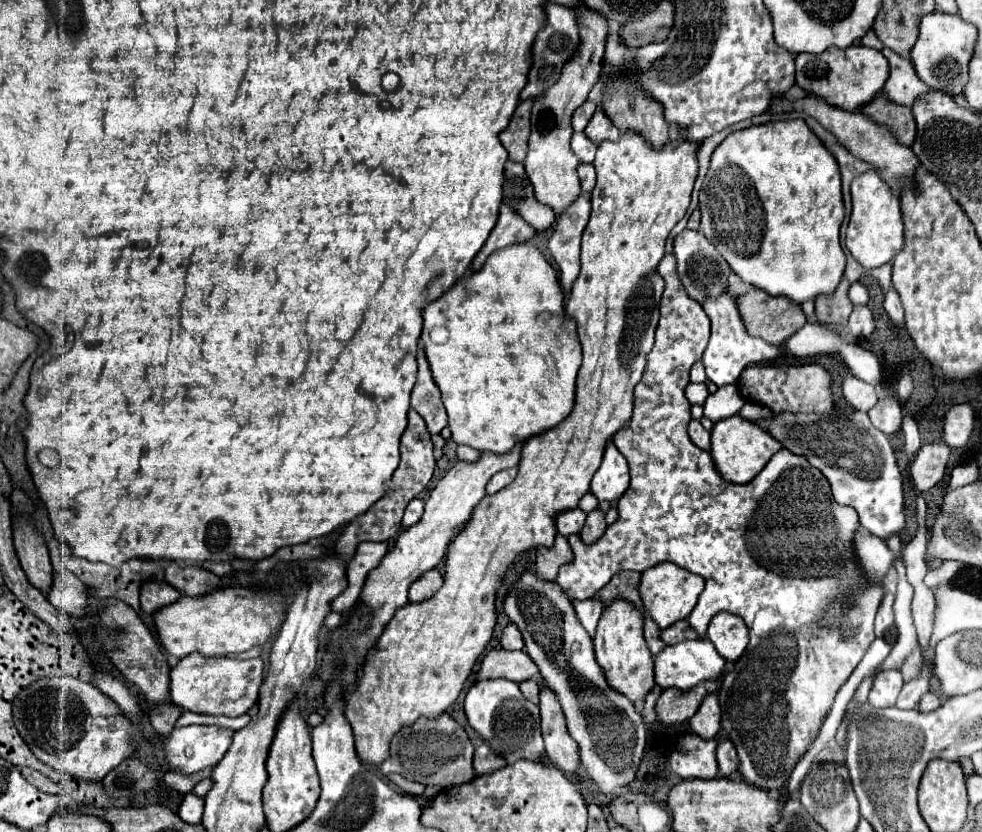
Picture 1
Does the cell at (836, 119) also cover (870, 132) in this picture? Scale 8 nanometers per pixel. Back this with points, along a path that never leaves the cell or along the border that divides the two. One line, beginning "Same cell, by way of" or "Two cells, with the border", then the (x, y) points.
Same cell, by way of (856, 120)

